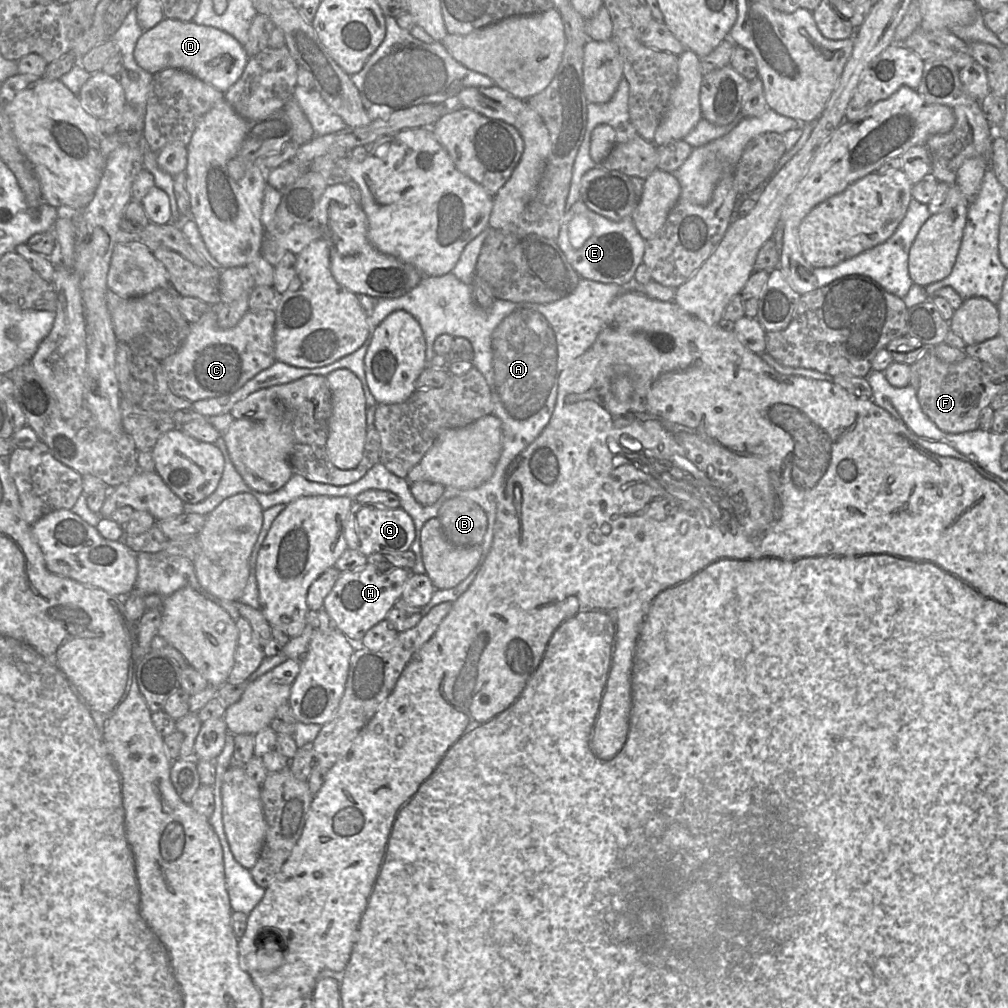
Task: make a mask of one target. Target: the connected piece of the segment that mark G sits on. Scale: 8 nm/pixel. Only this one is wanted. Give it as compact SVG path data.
M355 502L346 519L344 536L349 550L358 551L368 557L410 551L416 538L416 529L411 516L402 508L389 509L383 505Z

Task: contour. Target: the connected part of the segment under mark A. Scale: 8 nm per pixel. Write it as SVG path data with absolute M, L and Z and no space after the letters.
M487 227L465 246L452 272L442 276L424 277L415 288L400 297L379 299L369 314L372 334L391 313L398 310L410 313L423 331L428 365L436 354L433 344L439 335L449 334L469 340L474 350L472 364L486 379L491 391L493 415L502 422L502 449L492 476L477 488L460 490L462 497L457 497L478 504L487 515L488 527L481 543L480 561L469 576L456 587L436 589L429 603L421 608L422 617L438 604L454 603L475 579L492 542L497 502L501 497L506 471L514 459L549 423L557 401L561 374L596 341L607 324L612 301L629 291L641 292L660 301L674 301L676 293L676 288L653 281L647 267L642 264L636 271L636 279L639 282L633 280L626 285L605 284L580 277L576 289L558 301L538 304L495 299L491 308L485 310L475 302L471 284L475 279L476 263L482 244L491 230L493 229Z

